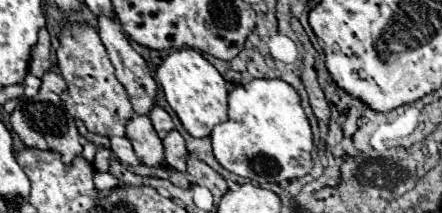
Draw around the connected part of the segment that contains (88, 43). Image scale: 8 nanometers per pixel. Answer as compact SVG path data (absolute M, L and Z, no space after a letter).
M70 23L62 25L58 35L58 71L66 79L66 91L62 93L62 103L66 111L74 117L84 121L88 131L100 133L106 137L124 135L126 121L134 115L132 103L128 103L128 93L120 87L120 81L114 75L114 67L108 59L106 47L102 45L98 31L88 23Z

